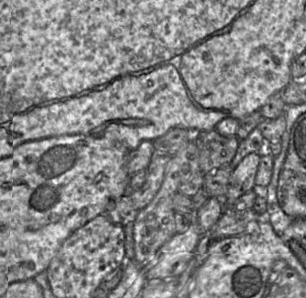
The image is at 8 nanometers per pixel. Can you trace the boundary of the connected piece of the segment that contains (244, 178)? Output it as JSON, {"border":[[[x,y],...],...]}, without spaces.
{"border":[[[262,153],[248,154],[233,170],[228,190],[223,198],[224,206],[231,206],[243,194],[254,190],[256,174]]]}

